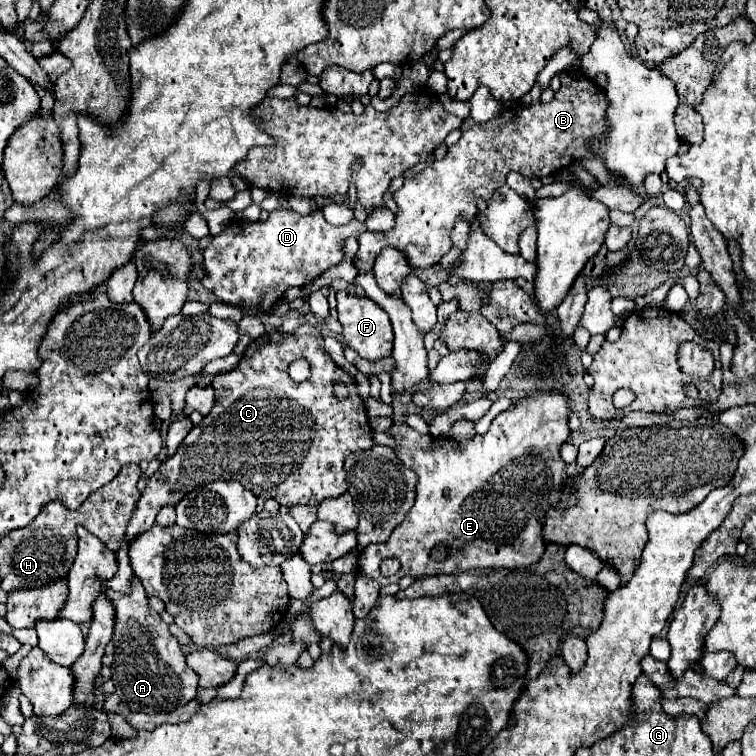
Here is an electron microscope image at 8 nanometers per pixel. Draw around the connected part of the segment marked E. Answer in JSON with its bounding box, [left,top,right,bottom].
[358,395,572,587]

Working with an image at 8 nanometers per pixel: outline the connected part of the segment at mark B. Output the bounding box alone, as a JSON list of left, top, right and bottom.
[354,71,608,273]

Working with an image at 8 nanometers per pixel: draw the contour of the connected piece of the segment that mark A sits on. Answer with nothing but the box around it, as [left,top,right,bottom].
[104,577,198,713]

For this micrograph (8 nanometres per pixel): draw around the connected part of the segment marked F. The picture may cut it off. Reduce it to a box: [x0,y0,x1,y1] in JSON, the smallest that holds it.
[336,291,392,361]

